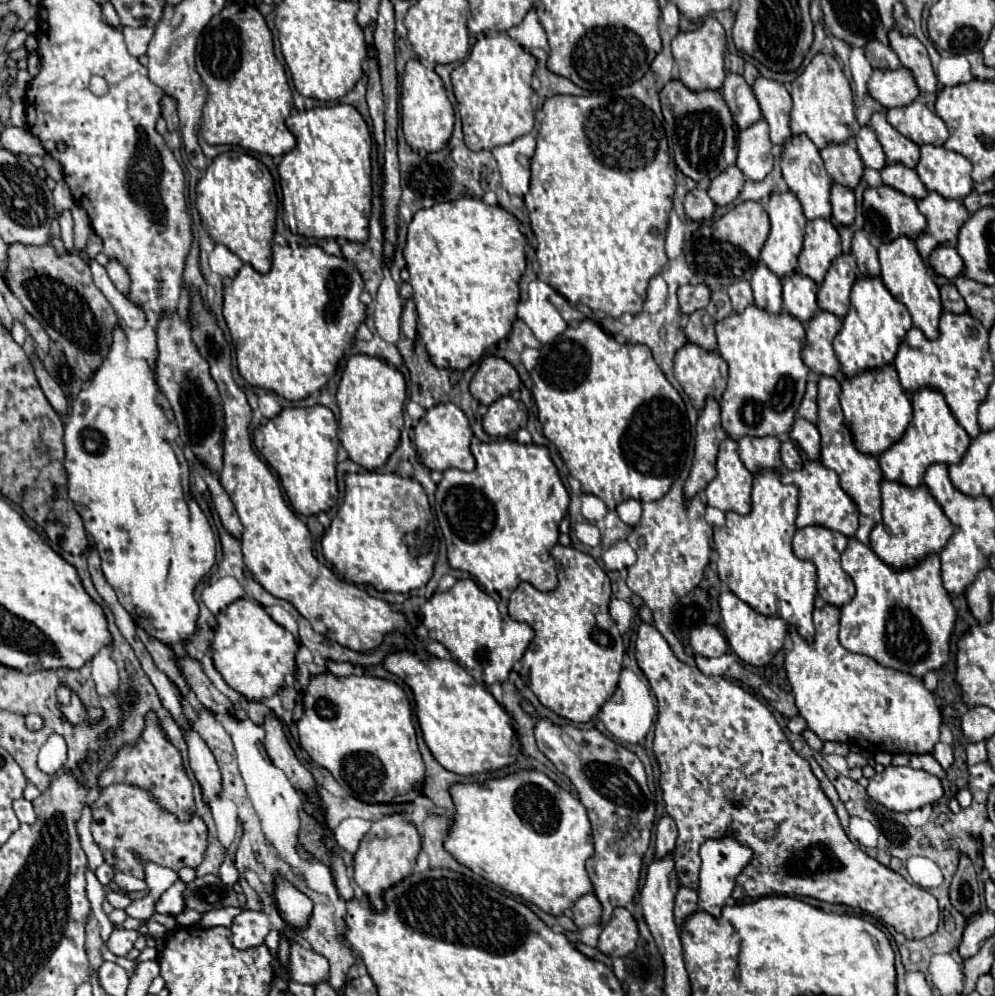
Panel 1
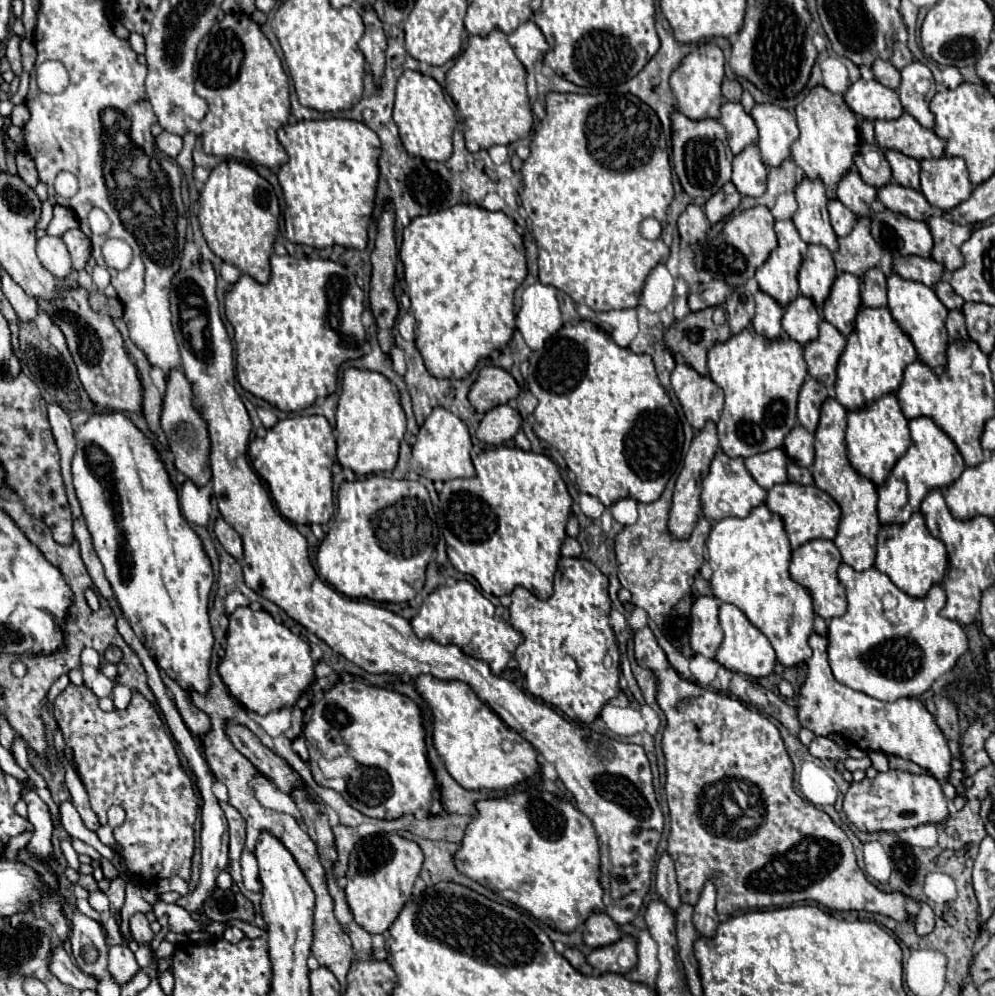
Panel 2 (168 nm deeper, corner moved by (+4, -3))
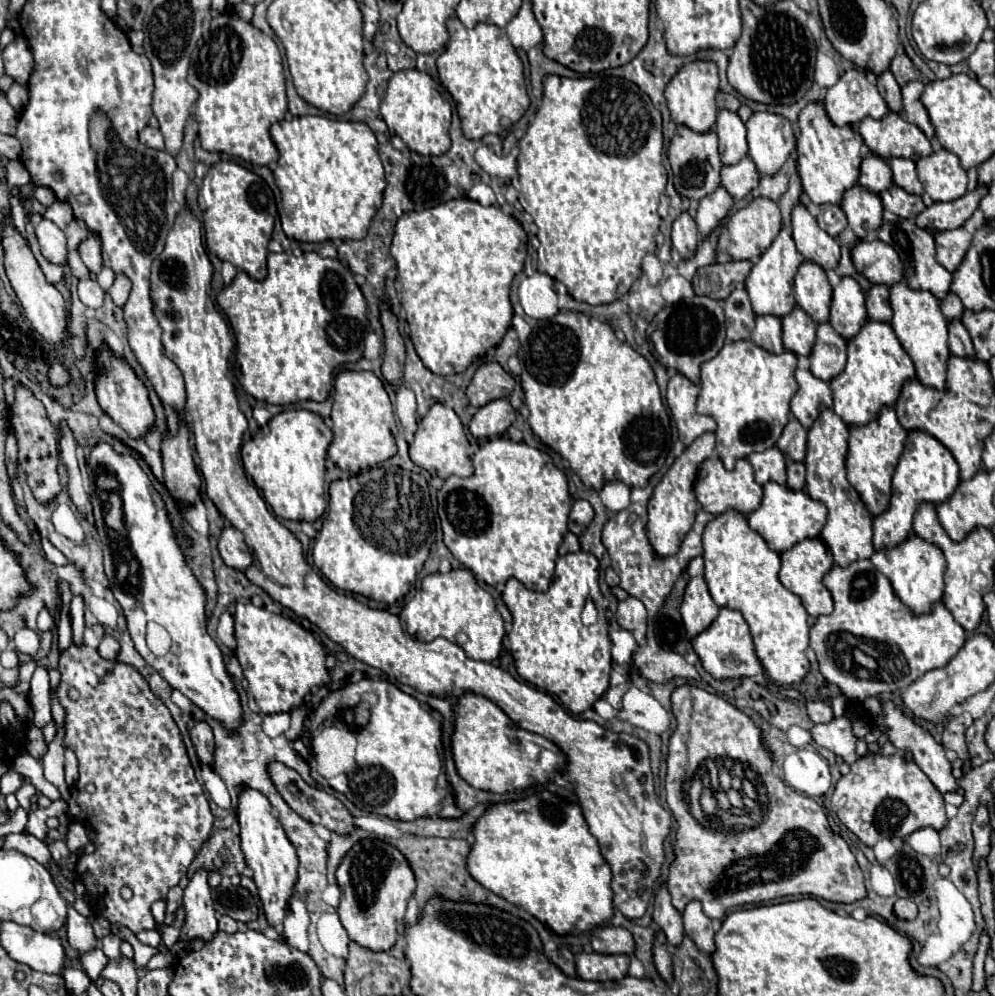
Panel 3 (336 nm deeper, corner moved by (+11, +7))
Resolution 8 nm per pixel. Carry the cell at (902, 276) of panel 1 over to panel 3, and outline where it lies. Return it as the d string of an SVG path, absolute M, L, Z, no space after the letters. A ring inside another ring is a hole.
M896 283L890 287L890 305L894 311L892 317L892 329L904 347L904 351L910 355L914 367L916 367L916 377L924 387L932 389L944 389L946 387L946 367L950 359L948 351L948 323L940 311L940 301L932 297L928 291L912 291L908 285Z

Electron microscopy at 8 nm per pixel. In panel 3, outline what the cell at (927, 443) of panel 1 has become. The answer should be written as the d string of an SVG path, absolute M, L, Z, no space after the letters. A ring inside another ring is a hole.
M910 431L906 439L904 453L900 457L900 463L896 467L894 479L892 479L892 499L886 513L878 515L874 519L874 549L890 549L900 545L908 535L912 533L912 519L916 509L922 503L944 503L952 497L954 489L960 483L958 475L958 463L952 457L952 453L932 435L924 431Z

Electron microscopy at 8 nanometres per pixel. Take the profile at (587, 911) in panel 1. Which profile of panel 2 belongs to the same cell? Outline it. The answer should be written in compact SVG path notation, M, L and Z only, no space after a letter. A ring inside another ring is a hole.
M591 913L583 925L583 939L591 949L615 943L619 937L621 933L607 913Z

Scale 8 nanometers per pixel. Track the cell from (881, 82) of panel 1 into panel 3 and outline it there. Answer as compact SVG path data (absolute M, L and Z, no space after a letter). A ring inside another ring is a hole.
M858 69L846 71L840 81L826 91L824 109L828 119L838 127L854 125L864 117L882 119L888 113L878 89L868 83L866 75Z

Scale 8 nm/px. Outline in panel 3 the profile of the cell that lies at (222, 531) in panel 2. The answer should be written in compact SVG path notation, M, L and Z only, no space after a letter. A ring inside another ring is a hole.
M224 527L218 549L220 549L224 563L236 571L244 573L252 563L252 553L244 543L244 535L236 531L234 527Z

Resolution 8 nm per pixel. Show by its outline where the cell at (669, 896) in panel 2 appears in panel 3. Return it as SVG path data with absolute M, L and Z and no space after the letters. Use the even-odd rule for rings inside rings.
M660 887L656 897L654 897L654 923L658 929L664 933L666 941L672 947L678 947L684 939L684 929L682 929L682 915L676 911L670 903L670 893L666 887Z

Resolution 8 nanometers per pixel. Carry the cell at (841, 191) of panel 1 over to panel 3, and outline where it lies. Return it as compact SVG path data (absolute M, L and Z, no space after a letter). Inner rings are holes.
M820 205L818 223L820 223L820 229L824 229L830 237L838 237L848 225L840 205Z

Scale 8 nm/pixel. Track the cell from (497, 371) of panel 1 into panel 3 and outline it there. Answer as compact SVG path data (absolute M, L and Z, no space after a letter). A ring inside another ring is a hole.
M484 363L474 373L472 383L466 389L468 401L474 407L482 407L494 399L510 397L514 389L514 377L506 373L498 363Z

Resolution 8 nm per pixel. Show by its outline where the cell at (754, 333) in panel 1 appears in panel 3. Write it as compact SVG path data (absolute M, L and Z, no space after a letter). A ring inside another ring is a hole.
M752 341L726 343L712 361L702 365L702 389L696 411L714 417L718 425L716 449L726 469L734 469L738 459L744 459L754 451L776 447L782 429L790 419L790 399L798 391L794 371L794 353L786 351L782 355L772 355L752 345Z

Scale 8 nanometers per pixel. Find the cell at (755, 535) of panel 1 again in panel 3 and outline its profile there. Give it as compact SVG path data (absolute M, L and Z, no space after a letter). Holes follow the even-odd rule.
M726 511L718 515L714 521L710 521L704 529L704 563L706 563L706 583L712 593L712 599L716 601L718 607L734 609L740 611L744 621L750 627L750 635L754 641L754 651L756 657L762 663L764 673L770 677L772 683L776 685L798 685L806 677L810 669L810 661L806 657L808 649L808 613L802 605L802 601L790 593L780 581L778 581L778 571L780 571L780 555L768 547L768 543L748 527L746 515L736 513L736 511Z

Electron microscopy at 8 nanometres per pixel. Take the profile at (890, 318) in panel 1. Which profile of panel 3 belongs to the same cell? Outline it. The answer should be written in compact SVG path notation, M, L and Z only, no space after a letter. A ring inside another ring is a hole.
M868 321L862 331L848 341L848 363L844 371L830 381L834 395L834 413L848 425L868 425L878 419L880 409L896 405L906 381L916 377L914 363L902 349L894 329L888 323Z

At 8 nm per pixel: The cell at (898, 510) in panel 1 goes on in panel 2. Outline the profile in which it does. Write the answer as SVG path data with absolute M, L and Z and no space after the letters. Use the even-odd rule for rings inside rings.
M913 513L907 523L881 525L877 533L877 557L875 567L885 573L901 591L913 597L923 597L931 585L941 583L947 567L947 551L943 541L927 531L923 513Z

